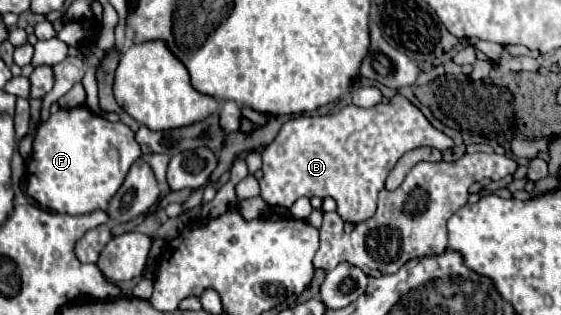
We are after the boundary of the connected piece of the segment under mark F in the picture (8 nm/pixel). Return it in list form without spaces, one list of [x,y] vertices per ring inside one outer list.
[[[86,107],[60,109],[50,115],[48,121],[38,129],[33,142],[33,152],[26,163],[27,191],[26,193],[46,211],[52,213],[68,213],[68,215],[84,215],[96,209],[106,209],[110,199],[116,195],[130,165],[142,155],[140,145],[134,139],[134,133],[124,123],[110,123]]]

